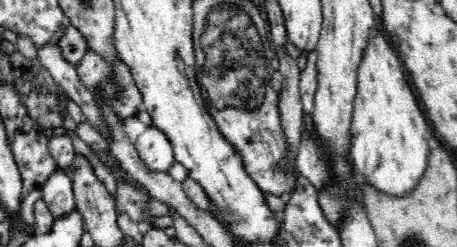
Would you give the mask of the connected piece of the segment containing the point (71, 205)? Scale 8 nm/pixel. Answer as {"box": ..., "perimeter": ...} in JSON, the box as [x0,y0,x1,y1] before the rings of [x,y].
{"box":[42,168,75,218],"perimeter":[[[56,168],[45,178],[42,192],[43,202],[53,213],[54,218],[68,214],[75,208],[75,194],[73,180],[69,169]]]}

